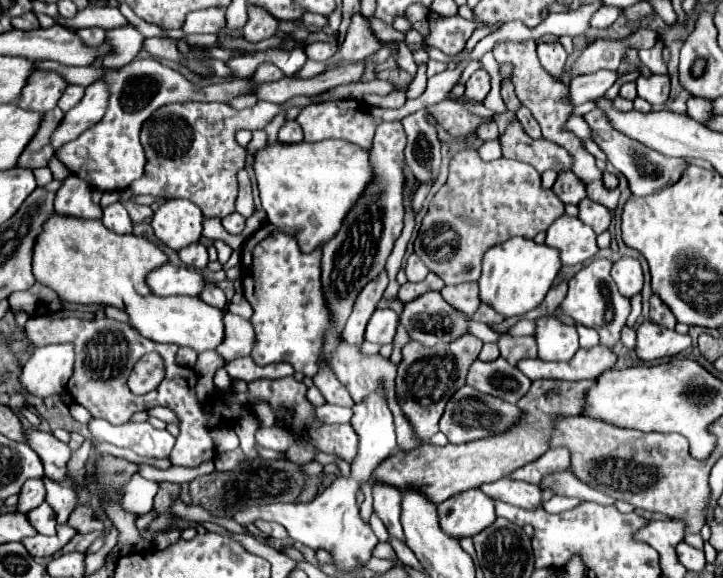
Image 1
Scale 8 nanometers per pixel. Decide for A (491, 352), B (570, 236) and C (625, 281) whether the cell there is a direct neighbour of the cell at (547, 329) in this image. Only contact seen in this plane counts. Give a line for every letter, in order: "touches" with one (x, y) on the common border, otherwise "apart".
A: apart
B: apart
C: apart

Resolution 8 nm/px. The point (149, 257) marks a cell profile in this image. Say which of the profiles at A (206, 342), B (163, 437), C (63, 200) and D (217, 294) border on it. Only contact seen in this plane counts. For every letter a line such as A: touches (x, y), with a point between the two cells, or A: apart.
A: touches (132, 291)
B: apart
C: touches (76, 217)
D: apart

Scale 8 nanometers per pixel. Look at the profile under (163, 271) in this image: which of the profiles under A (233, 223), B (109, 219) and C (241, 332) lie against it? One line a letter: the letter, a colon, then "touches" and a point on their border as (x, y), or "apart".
A: apart
B: apart
C: apart

